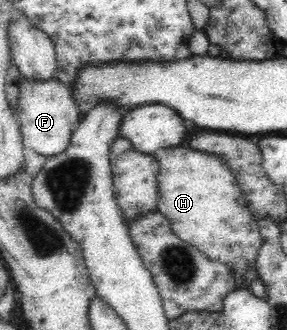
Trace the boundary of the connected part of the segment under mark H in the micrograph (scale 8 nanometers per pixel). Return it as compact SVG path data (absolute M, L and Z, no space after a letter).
M186 146L160 150L154 155L159 163L157 210L169 220L173 233L210 260L228 264L228 268L234 273L237 288L250 288L251 282L259 276L254 262L263 238L258 221L242 199L243 194L234 173L220 157Z

